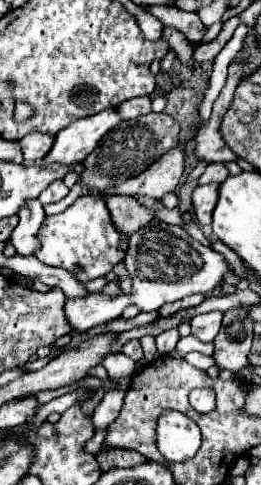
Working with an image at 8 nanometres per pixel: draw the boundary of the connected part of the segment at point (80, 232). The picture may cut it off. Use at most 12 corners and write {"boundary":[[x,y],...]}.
{"boundary":[[104,199],[46,217],[36,257],[88,283],[124,259]]}

